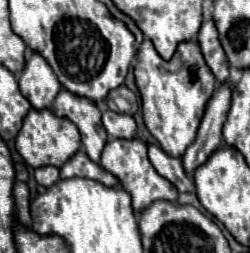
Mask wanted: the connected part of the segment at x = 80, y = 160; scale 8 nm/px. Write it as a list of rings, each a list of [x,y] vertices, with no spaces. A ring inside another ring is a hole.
[[[79,150],[71,160],[65,162],[65,166],[61,168],[61,178],[63,180],[69,180],[69,178],[89,178],[89,180],[99,180],[101,184],[107,184],[109,188],[119,186],[117,178],[113,174],[105,172],[99,164],[91,162],[83,150]]]

